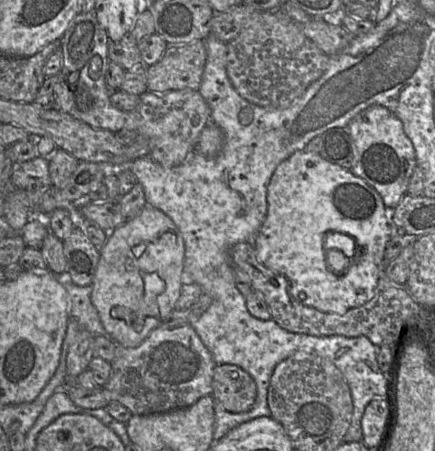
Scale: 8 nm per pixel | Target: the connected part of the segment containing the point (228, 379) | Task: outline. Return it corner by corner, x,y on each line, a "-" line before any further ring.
216,365
211,396
230,413
249,411
257,397
254,379
236,365

